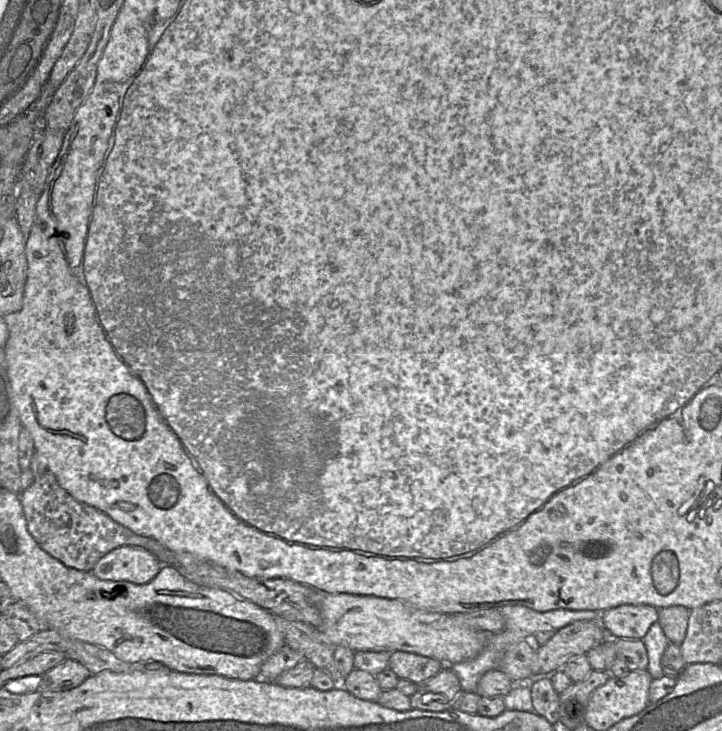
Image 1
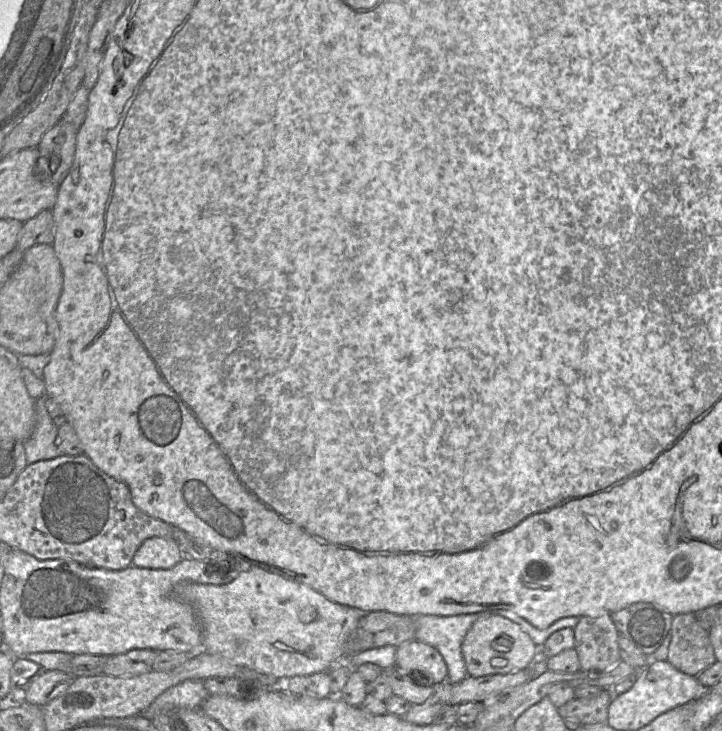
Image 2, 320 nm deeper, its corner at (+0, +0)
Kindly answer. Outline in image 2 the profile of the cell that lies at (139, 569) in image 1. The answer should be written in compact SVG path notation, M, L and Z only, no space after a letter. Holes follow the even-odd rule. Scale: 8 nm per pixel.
M154 537L147 539L135 553L132 566L146 569L170 569L185 556L174 539Z

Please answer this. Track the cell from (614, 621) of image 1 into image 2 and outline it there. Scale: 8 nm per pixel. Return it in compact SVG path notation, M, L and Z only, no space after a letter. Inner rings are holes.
M638 602L609 614L618 632L652 658L671 629L673 616L661 606Z

